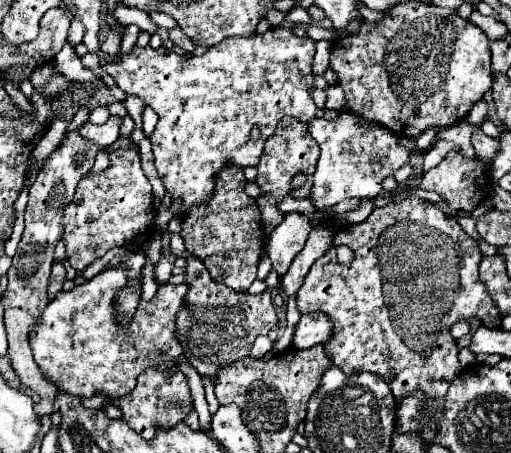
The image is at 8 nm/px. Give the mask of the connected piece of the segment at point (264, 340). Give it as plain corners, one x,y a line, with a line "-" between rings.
258,337
258,339
254,341
254,345
252,345
250,357
252,357
252,359
264,357
264,355
272,349
272,343
274,343
274,341
270,341
270,337

